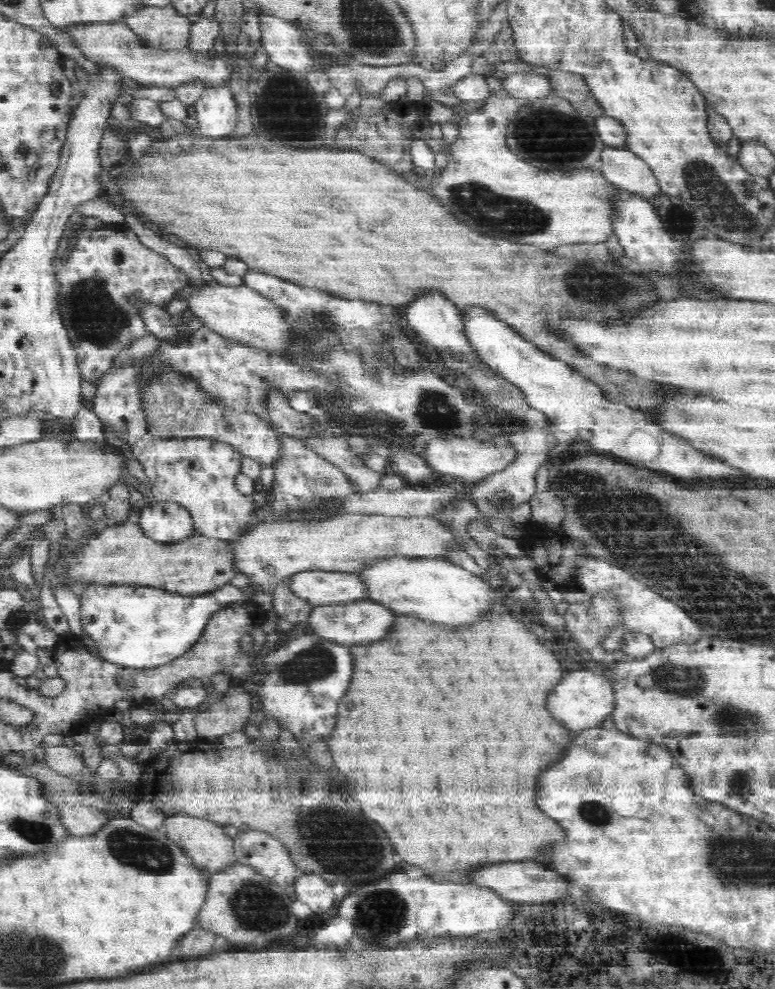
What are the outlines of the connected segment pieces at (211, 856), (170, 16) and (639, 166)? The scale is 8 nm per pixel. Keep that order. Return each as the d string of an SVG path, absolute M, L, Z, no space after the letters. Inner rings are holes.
M184 814L170 815L163 823L163 831L170 840L178 843L194 861L194 866L211 876L237 862L233 849L233 838L226 834L218 823L194 818Z
M146 5L132 14L127 25L138 34L148 46L156 49L185 49L191 46L193 27L186 14L180 14L170 5Z
M604 145L600 167L610 182L642 199L650 200L662 191L651 166L626 146Z

